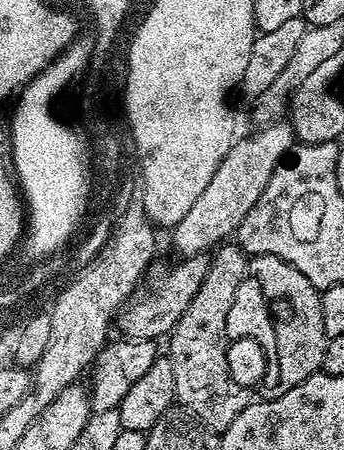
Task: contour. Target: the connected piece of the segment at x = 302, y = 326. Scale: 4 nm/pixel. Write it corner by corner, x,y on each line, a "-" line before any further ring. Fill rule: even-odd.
253,255
248,262
248,274
260,284
272,316
276,332
276,360
280,360
280,387
291,390
322,369
327,340
322,295
304,272
296,272
292,264
276,256

